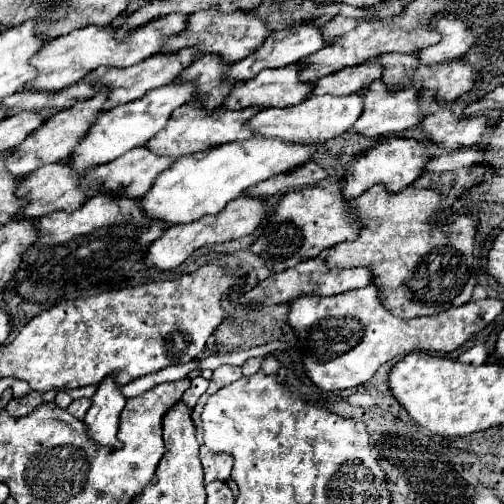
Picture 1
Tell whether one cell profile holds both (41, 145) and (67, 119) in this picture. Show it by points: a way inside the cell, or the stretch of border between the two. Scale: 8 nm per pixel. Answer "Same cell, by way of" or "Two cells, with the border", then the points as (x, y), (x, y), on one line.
Same cell, by way of (58, 135)

